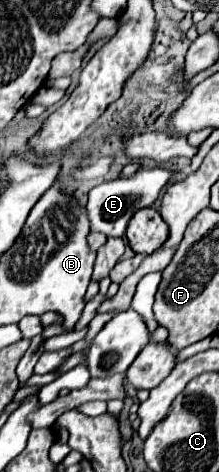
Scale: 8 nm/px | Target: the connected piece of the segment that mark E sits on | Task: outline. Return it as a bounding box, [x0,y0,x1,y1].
[86,166,174,236]

